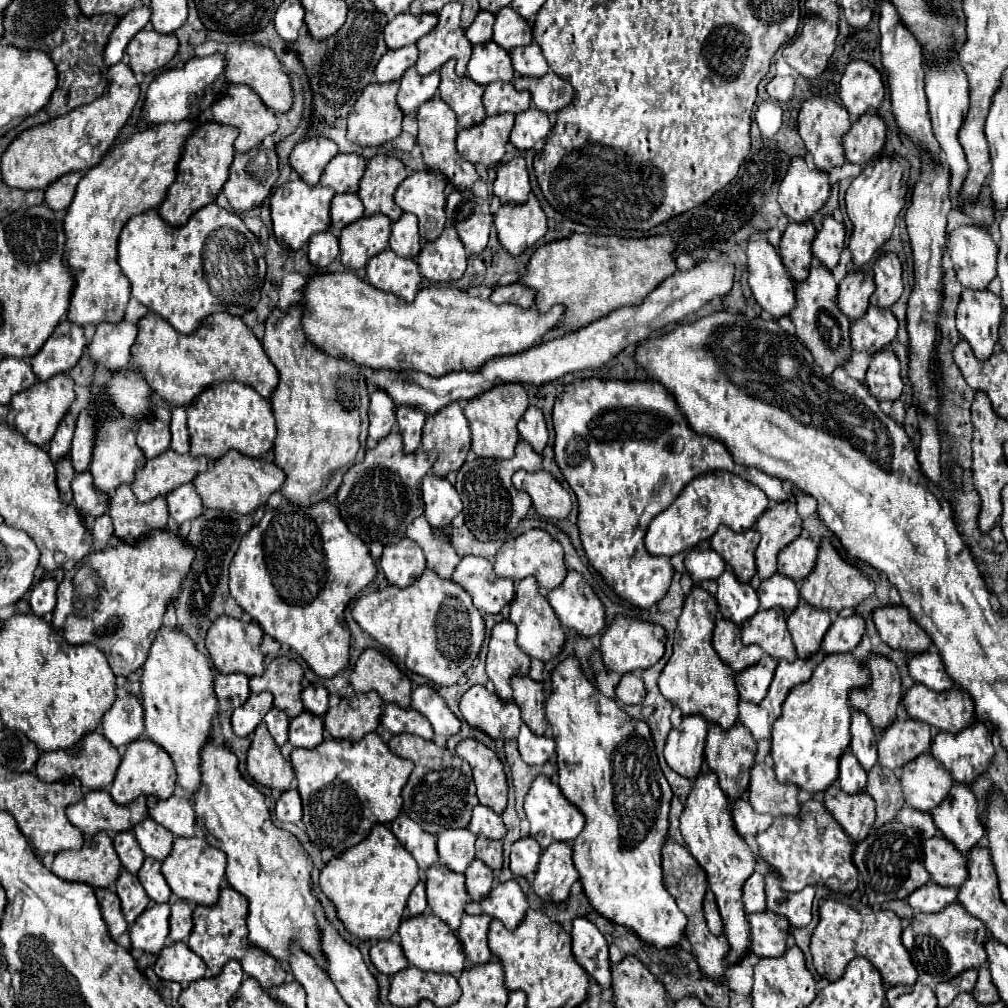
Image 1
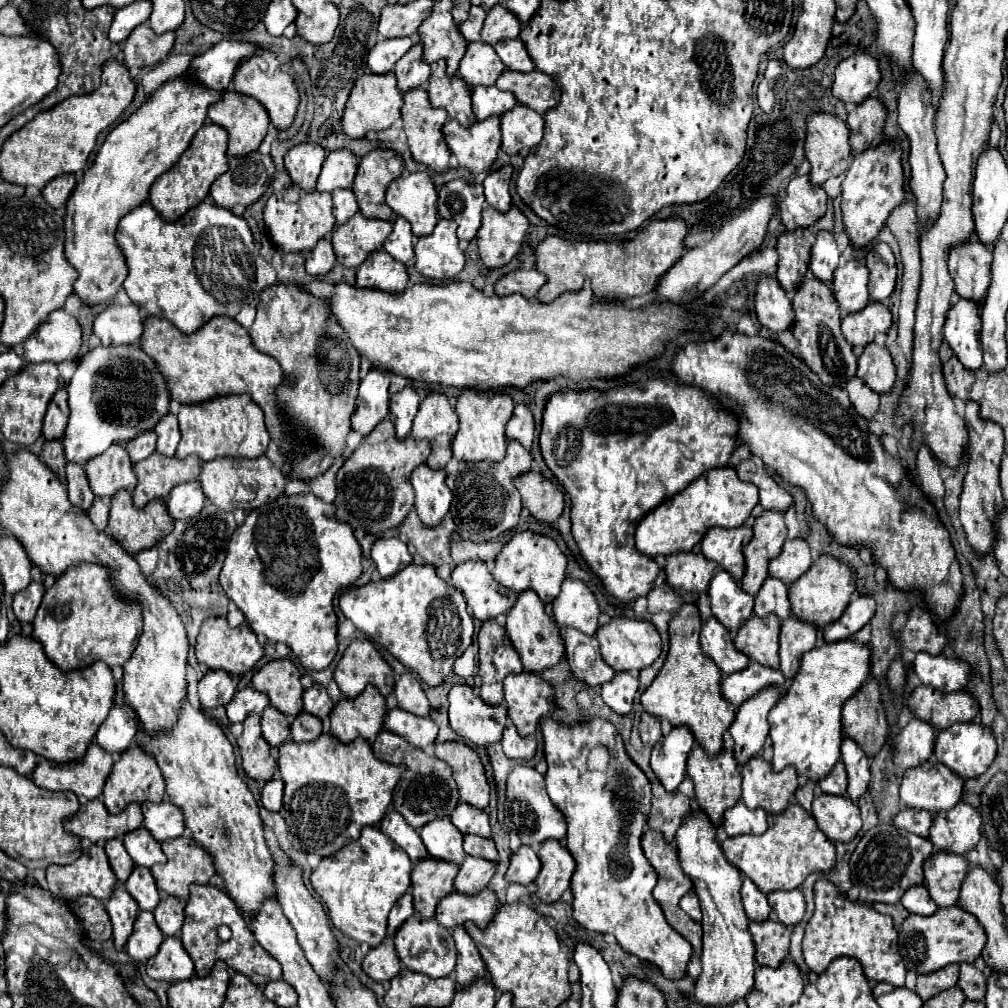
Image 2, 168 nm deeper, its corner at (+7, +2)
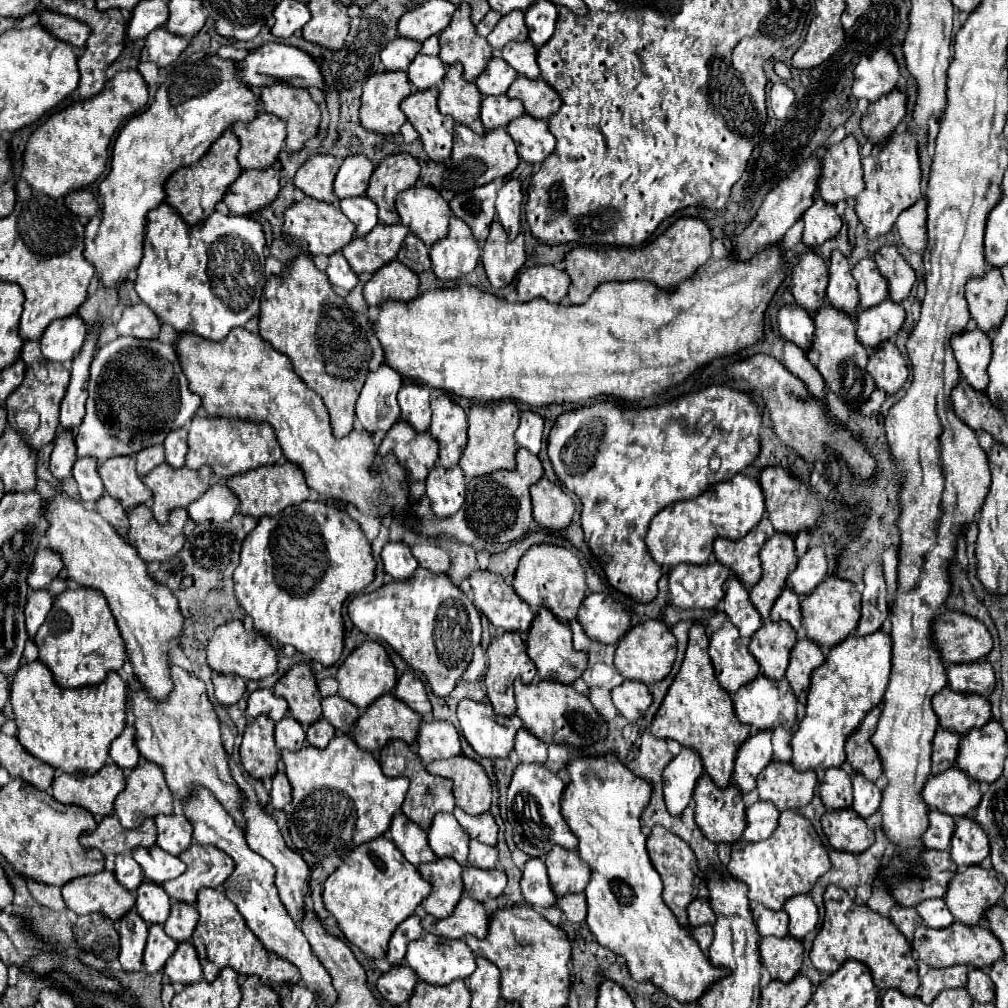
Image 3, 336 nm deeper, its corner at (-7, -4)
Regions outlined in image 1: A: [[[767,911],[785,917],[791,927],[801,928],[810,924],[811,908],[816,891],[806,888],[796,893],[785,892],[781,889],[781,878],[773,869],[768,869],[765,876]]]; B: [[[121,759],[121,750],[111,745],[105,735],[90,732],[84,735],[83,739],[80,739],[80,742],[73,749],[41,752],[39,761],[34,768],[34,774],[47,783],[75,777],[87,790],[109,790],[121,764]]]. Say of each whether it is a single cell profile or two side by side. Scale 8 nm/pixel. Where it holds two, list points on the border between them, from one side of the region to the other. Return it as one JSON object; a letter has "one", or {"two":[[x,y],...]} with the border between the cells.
{"A":"one","B":"one"}

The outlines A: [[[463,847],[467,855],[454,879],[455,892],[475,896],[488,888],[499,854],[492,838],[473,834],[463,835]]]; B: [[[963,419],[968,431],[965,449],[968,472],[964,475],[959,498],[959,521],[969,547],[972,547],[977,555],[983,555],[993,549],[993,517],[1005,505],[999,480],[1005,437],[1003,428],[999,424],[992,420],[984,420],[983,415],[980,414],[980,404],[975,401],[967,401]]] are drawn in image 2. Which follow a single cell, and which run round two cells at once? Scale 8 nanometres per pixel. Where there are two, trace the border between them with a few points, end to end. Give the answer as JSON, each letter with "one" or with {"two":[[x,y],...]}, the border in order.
{"A":{"two":[[467,855],[488,859],[494,865]]},"B":"one"}

